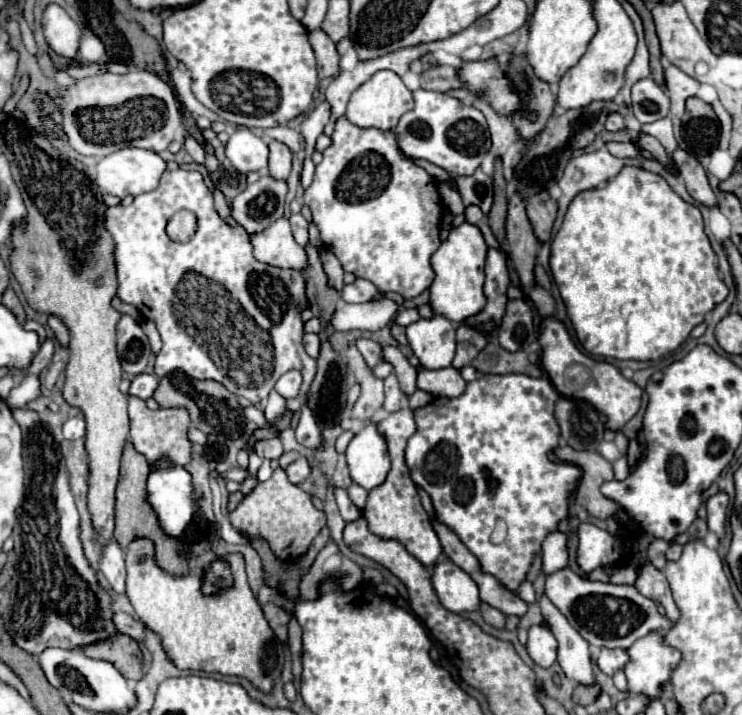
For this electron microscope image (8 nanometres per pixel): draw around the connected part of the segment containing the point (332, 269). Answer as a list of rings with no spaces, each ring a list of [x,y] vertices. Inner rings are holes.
[[[322,251],[322,253],[320,253],[320,259],[322,259],[322,265],[324,265],[324,273],[326,273],[326,277],[328,277],[328,285],[334,287],[334,289],[340,293],[342,287],[344,287],[344,283],[342,283],[344,271],[342,271],[338,259],[336,259],[334,253],[330,253],[330,251]]]

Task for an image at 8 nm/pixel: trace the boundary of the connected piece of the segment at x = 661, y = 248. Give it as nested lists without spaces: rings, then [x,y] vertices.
[[[624,167],[614,179],[608,181],[608,185],[604,189],[592,189],[592,191],[584,191],[580,193],[568,207],[568,213],[564,217],[564,223],[560,227],[560,231],[556,233],[554,241],[552,241],[552,255],[550,255],[550,269],[554,275],[554,281],[558,285],[560,297],[566,305],[566,313],[570,317],[570,323],[576,331],[576,337],[580,341],[580,345],[592,353],[592,355],[600,355],[600,357],[614,357],[614,359],[636,359],[636,361],[654,361],[660,359],[664,353],[670,353],[674,349],[678,349],[686,337],[690,335],[690,331],[700,325],[704,321],[704,315],[708,311],[712,311],[718,303],[722,303],[726,299],[726,285],[724,281],[718,277],[718,267],[716,267],[716,255],[712,251],[712,245],[704,233],[704,223],[702,223],[702,215],[700,209],[696,205],[690,205],[686,201],[682,201],[670,187],[668,183],[650,171],[644,171],[640,167]]]

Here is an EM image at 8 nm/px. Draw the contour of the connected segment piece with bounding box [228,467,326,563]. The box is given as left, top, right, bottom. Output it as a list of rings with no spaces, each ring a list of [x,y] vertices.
[[[280,467],[268,481],[258,481],[258,485],[238,503],[238,507],[228,513],[228,519],[240,535],[268,541],[272,553],[284,563],[292,563],[306,555],[312,539],[326,525],[326,513],[316,509],[310,501],[310,495],[298,485],[290,483],[286,471]]]

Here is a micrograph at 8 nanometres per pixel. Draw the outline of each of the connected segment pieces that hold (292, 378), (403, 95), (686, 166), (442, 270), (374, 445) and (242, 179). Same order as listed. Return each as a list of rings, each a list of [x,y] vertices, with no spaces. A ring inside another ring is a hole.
[[[288,371],[284,373],[278,381],[276,381],[276,391],[284,397],[284,399],[294,399],[300,393],[300,385],[302,385],[302,375],[300,371]]]
[[[378,71],[376,75],[372,75],[366,83],[362,83],[350,97],[348,101],[348,107],[346,107],[346,113],[344,117],[362,127],[362,129],[370,129],[370,127],[376,127],[376,129],[384,129],[384,131],[390,131],[396,127],[398,119],[410,111],[414,107],[414,101],[412,101],[412,93],[406,89],[406,85],[402,83],[402,79],[392,73],[392,71]]]
[[[676,149],[676,151],[672,153],[672,159],[674,159],[676,167],[678,167],[680,177],[682,177],[684,183],[686,183],[688,193],[690,193],[698,203],[702,203],[702,205],[706,205],[706,207],[718,207],[716,195],[714,195],[714,191],[712,191],[710,185],[708,185],[708,177],[706,177],[706,171],[704,171],[704,167],[700,165],[700,161],[698,161],[694,155],[690,155],[690,153],[682,151],[682,149]]]
[[[462,223],[454,227],[448,239],[440,245],[440,249],[432,255],[432,269],[436,273],[430,285],[430,307],[436,315],[444,315],[446,319],[460,323],[472,315],[478,315],[484,305],[486,297],[482,293],[484,285],[484,261],[486,261],[488,245],[476,225]]]
[[[374,423],[366,425],[360,433],[356,433],[346,449],[346,459],[352,481],[366,491],[382,485],[390,471],[386,441],[378,433]]]
[[[222,165],[218,171],[214,171],[212,175],[212,183],[216,183],[216,187],[228,197],[236,197],[238,193],[242,193],[246,189],[246,175],[238,173],[232,165]]]

